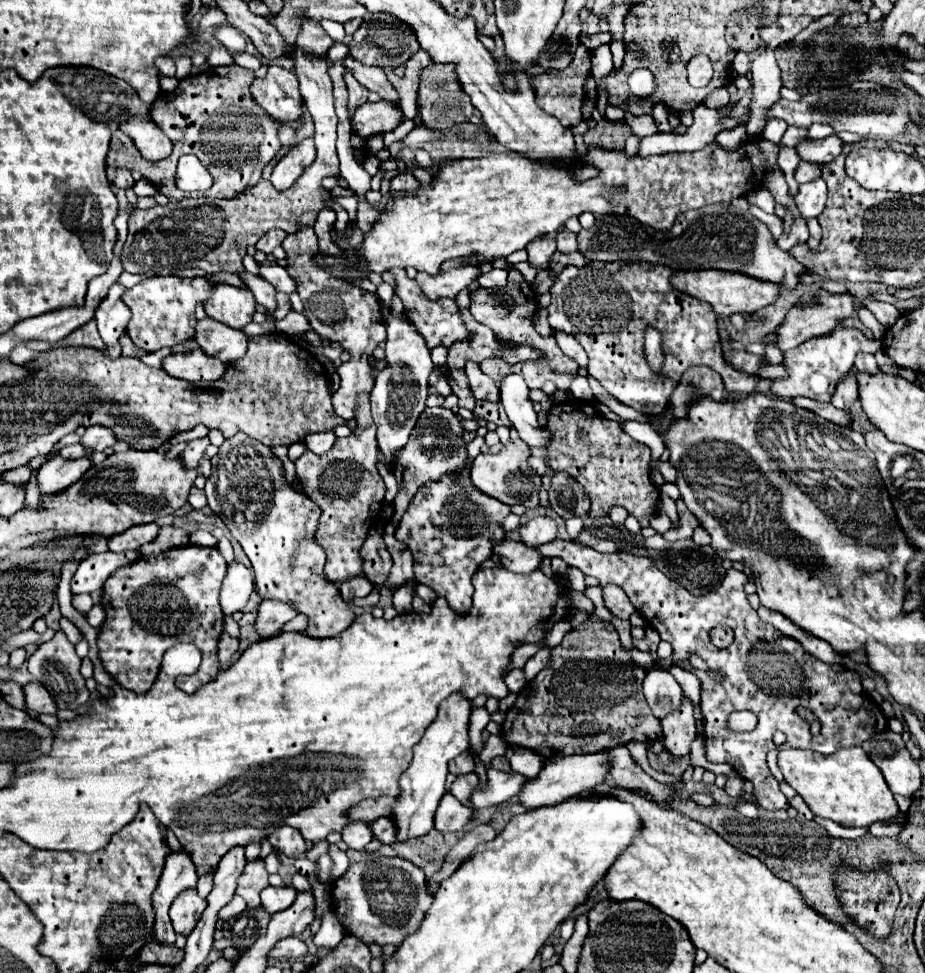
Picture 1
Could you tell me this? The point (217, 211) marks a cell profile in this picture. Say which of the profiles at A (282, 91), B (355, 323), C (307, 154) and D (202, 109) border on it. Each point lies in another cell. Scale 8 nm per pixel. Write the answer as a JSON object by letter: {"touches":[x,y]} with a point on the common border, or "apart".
{"A":{"touches":[299,89]},"B":{"touches":[300,228]},"C":{"touches":[300,175]},"D":{"touches":[234,195]}}

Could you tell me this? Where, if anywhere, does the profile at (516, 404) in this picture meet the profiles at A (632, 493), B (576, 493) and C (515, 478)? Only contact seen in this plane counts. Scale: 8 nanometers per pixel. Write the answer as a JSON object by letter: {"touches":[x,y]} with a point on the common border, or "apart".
{"A":{"touches":[548,434]},"B":"apart","C":{"touches":[519,436]}}

